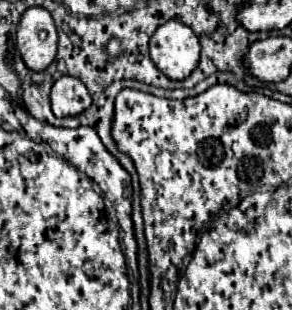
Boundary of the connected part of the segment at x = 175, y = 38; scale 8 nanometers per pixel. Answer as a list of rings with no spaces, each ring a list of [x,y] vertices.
[[[177,20],[159,26],[149,42],[151,60],[171,80],[185,80],[197,68],[199,50],[195,32]]]

